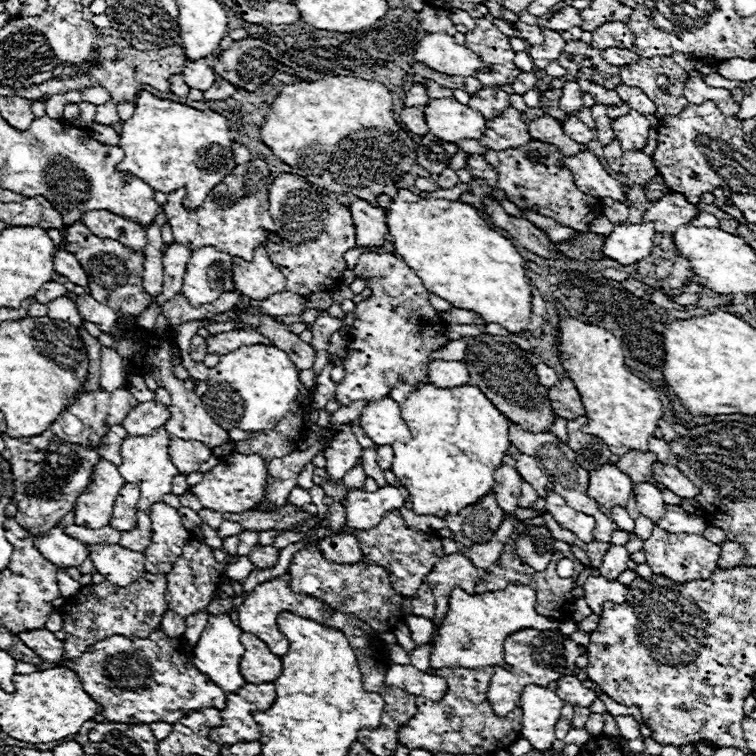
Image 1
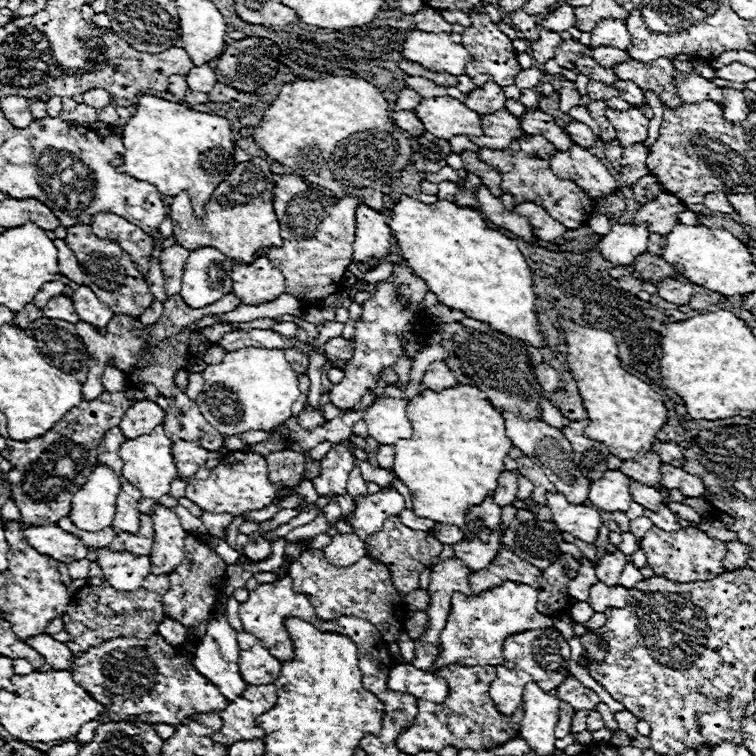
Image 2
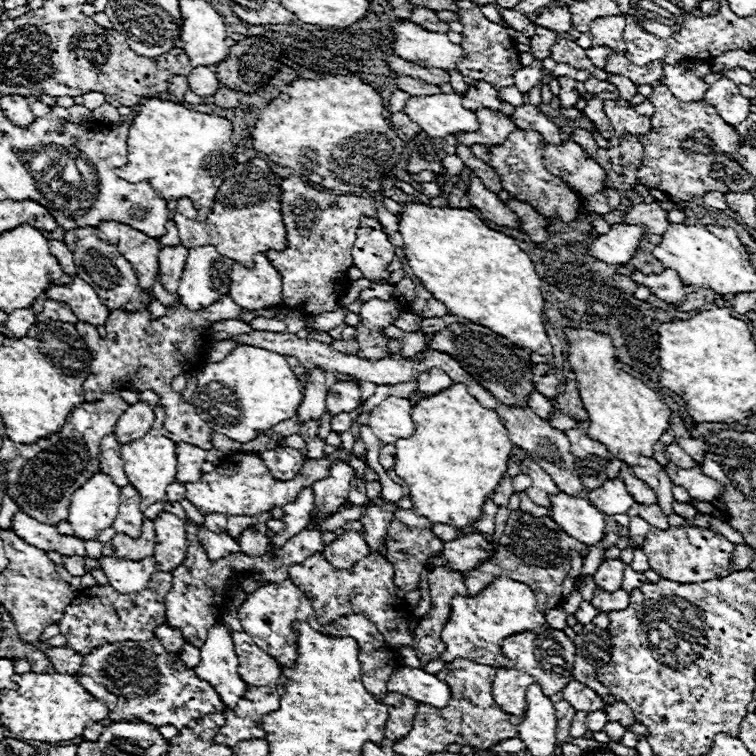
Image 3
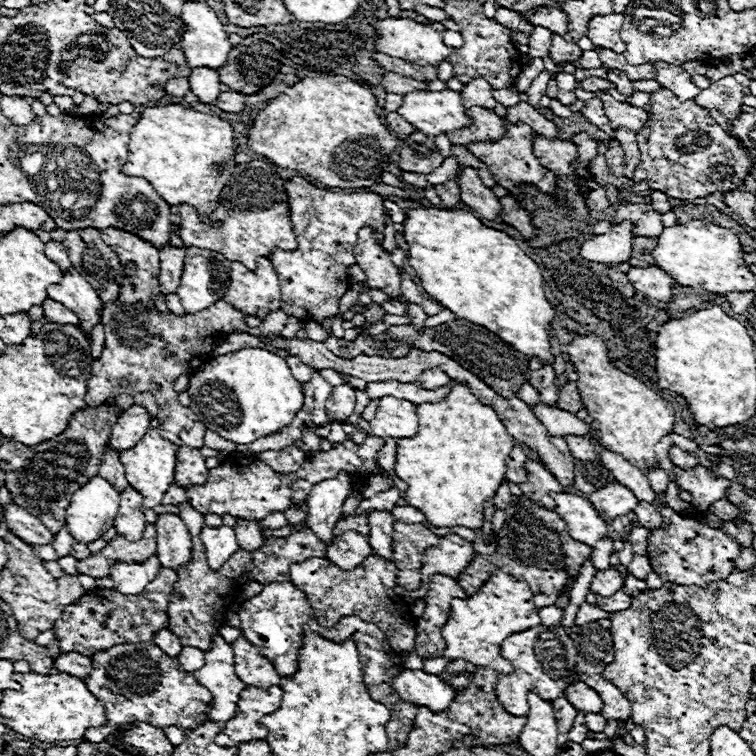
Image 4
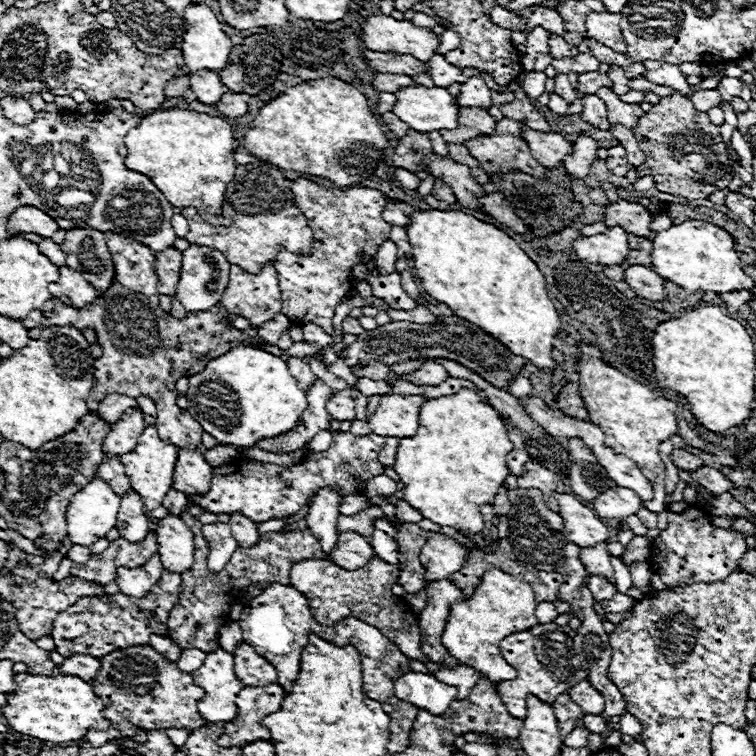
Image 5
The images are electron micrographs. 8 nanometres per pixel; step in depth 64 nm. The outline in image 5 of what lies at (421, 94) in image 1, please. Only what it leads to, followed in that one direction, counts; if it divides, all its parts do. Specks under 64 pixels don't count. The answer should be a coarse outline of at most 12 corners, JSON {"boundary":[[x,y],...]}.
{"boundary":[[380,94],[378,114],[392,112],[396,96]]}

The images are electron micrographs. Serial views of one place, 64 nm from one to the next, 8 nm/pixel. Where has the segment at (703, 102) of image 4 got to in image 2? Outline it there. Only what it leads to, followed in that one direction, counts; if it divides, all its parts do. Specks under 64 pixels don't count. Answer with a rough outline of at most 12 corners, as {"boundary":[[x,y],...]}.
{"boundary":[[724,88],[728,120],[742,122],[748,116],[744,94]]}

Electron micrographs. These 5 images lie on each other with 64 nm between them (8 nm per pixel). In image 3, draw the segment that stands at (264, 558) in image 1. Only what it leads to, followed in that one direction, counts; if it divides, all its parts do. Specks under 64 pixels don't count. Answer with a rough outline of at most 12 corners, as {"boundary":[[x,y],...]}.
{"boundary":[[244,530],[238,538],[242,552],[264,556],[270,540],[256,530]]}

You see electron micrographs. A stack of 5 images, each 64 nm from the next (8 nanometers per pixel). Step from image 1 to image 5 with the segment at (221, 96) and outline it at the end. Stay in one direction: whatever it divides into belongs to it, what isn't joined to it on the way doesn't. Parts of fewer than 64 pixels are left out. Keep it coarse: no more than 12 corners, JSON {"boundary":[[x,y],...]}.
{"boundary":[[226,92],[218,100],[224,116],[244,116],[248,104],[244,94]]}

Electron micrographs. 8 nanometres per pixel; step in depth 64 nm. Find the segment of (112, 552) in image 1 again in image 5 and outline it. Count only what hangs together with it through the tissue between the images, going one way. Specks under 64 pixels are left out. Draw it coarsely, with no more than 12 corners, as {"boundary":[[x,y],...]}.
{"boundary":[[160,556],[142,568],[118,568],[116,586],[126,596],[146,596],[160,580]]}

